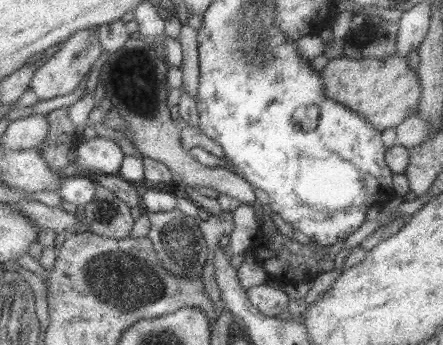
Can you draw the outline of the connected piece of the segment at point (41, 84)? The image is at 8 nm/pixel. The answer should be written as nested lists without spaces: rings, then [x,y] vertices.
[[[86,29],[76,32],[62,44],[62,48],[57,50],[46,63],[35,70],[29,88],[42,101],[72,93],[78,88],[78,84],[86,78],[86,74],[88,75],[94,62],[98,61],[102,51],[97,30]]]

